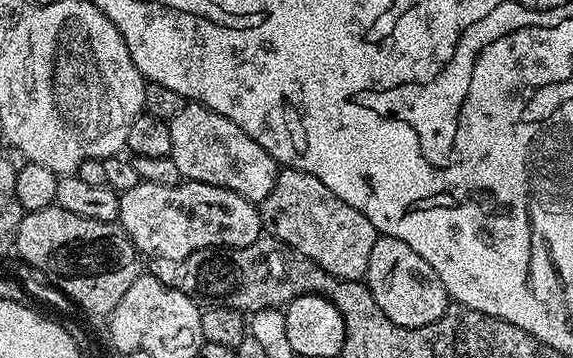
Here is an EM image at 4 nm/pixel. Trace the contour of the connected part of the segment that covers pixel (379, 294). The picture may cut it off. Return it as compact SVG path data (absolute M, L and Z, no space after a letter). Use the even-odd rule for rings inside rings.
M377 235L374 250L370 250L366 283L370 294L374 294L374 302L378 302L382 314L386 314L394 326L430 326L430 322L438 322L450 307L448 291L442 286L442 278L438 278L434 266L430 266L422 254L410 250L406 242L393 236Z

